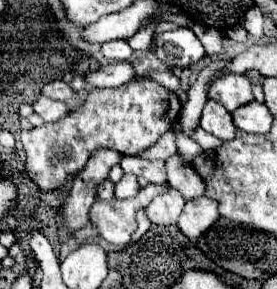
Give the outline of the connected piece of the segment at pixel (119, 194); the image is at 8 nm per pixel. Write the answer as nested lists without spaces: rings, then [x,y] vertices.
[[[125,173],[121,177],[119,183],[115,183],[115,197],[117,199],[129,199],[129,197],[135,197],[137,191],[139,191],[139,183],[137,183],[137,177],[131,175],[131,173]]]

